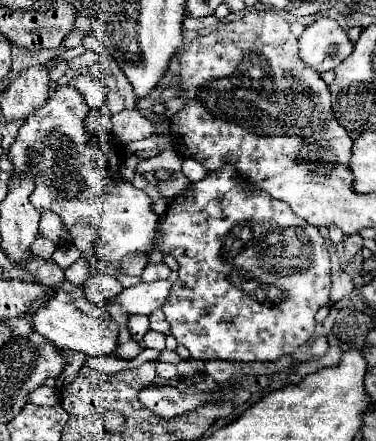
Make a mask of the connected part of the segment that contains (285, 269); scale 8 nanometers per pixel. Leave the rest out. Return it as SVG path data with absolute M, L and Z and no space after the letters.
M221 166L215 172L209 172L203 180L191 184L173 204L169 204L169 208L165 210L165 214L159 218L159 226L161 232L157 232L155 236L155 246L159 248L161 254L171 254L177 264L179 264L179 278L171 288L169 298L163 304L163 312L167 322L171 324L171 336L175 336L175 340L183 346L187 346L187 350L191 352L191 358L195 360L233 360L233 362L273 362L281 356L293 354L299 346L303 346L305 342L311 340L313 330L317 326L315 322L315 314L321 306L325 306L329 302L329 290L331 290L331 258L329 258L329 250L325 244L325 238L319 234L319 230L311 224L307 224L303 218L299 218L289 206L287 202L275 200L269 194L261 192L261 190L253 190L247 192L233 166Z

